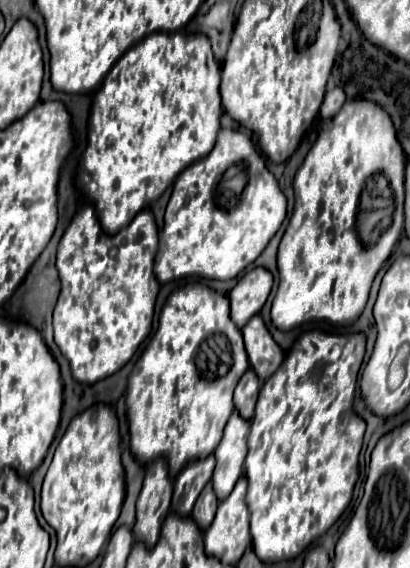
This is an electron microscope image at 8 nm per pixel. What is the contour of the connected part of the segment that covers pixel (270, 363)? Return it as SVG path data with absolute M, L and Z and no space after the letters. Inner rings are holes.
M260 314L252 316L252 320L242 328L242 334L244 334L244 344L246 344L250 366L256 370L260 382L264 382L282 364L284 352L274 342Z

